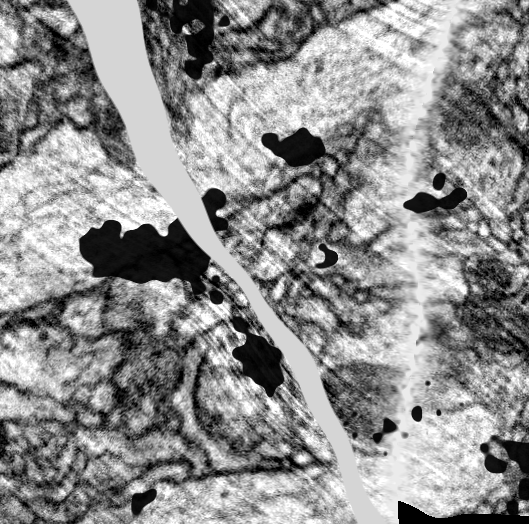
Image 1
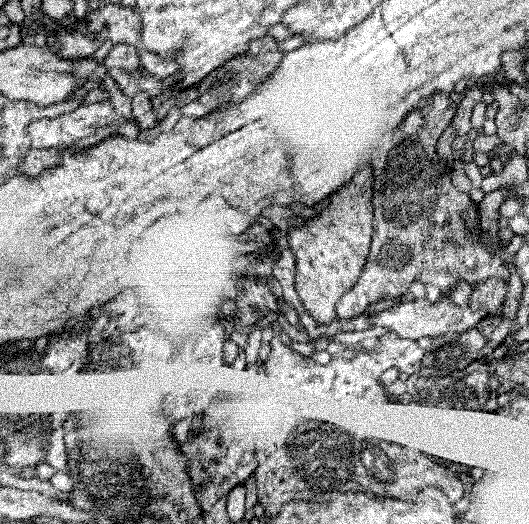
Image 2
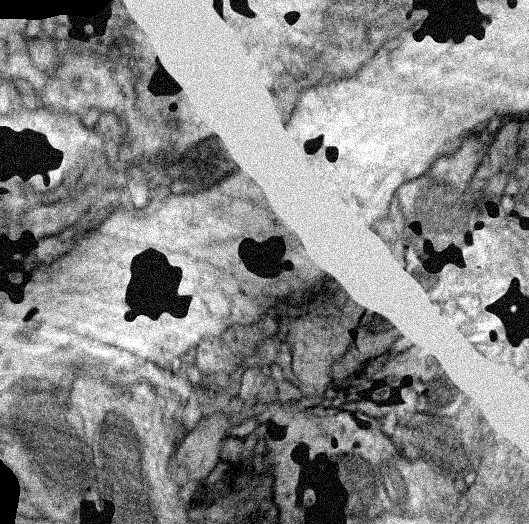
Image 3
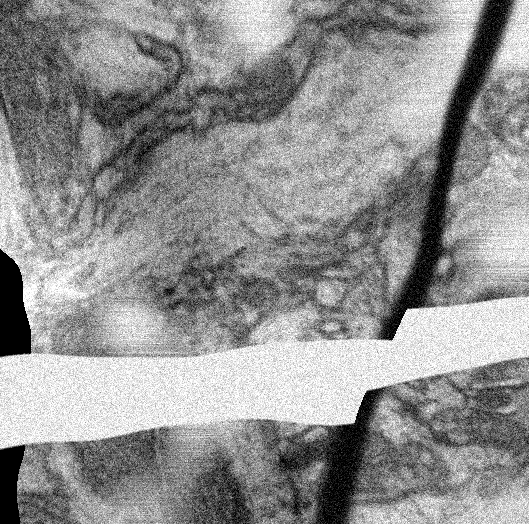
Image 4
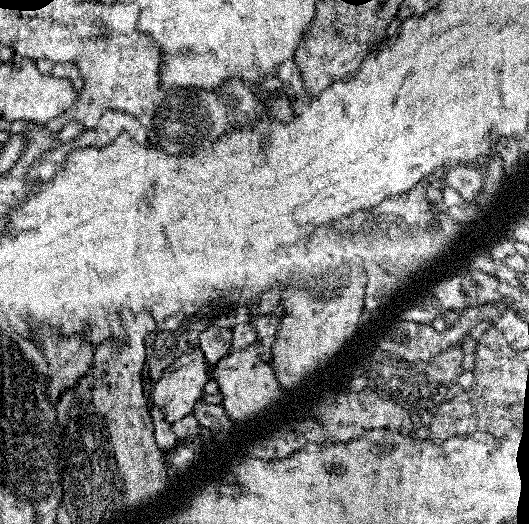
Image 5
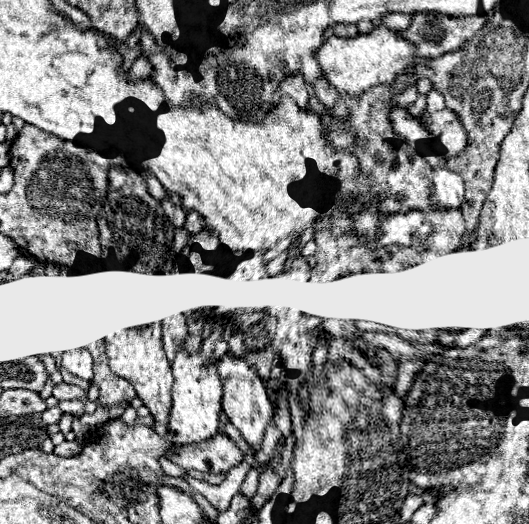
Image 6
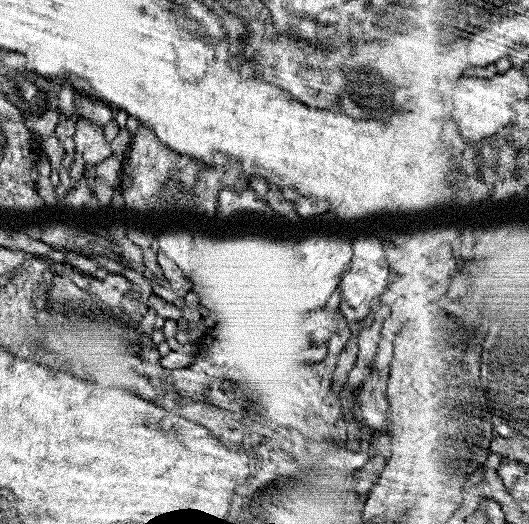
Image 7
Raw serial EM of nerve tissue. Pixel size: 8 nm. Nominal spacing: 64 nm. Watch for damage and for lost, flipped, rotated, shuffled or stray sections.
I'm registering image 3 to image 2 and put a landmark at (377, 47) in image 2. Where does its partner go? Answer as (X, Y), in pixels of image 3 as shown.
(386, 91)

